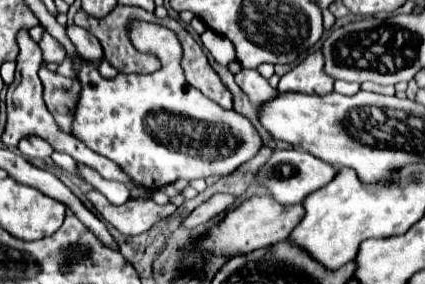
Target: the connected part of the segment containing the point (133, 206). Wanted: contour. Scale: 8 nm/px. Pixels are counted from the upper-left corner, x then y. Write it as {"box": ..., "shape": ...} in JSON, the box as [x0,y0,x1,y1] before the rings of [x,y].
{"box":[85,190,177,236],"shape":[[[91,190],[85,196],[93,202],[95,210],[111,226],[115,226],[119,232],[129,234],[129,236],[149,230],[155,222],[171,216],[177,210],[177,206],[173,206],[173,204],[157,206],[151,198],[135,198],[135,200],[131,198],[125,204],[115,206],[115,204],[109,204],[109,200],[97,190]]]}

